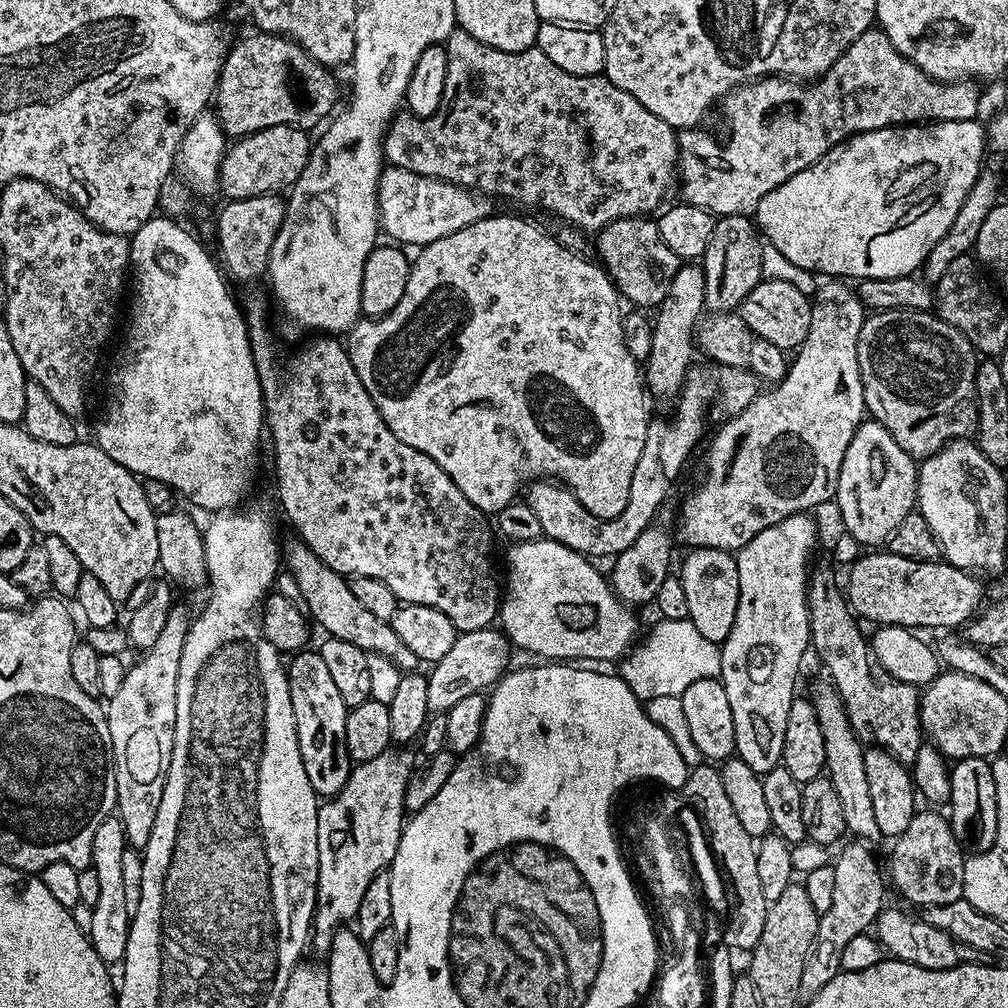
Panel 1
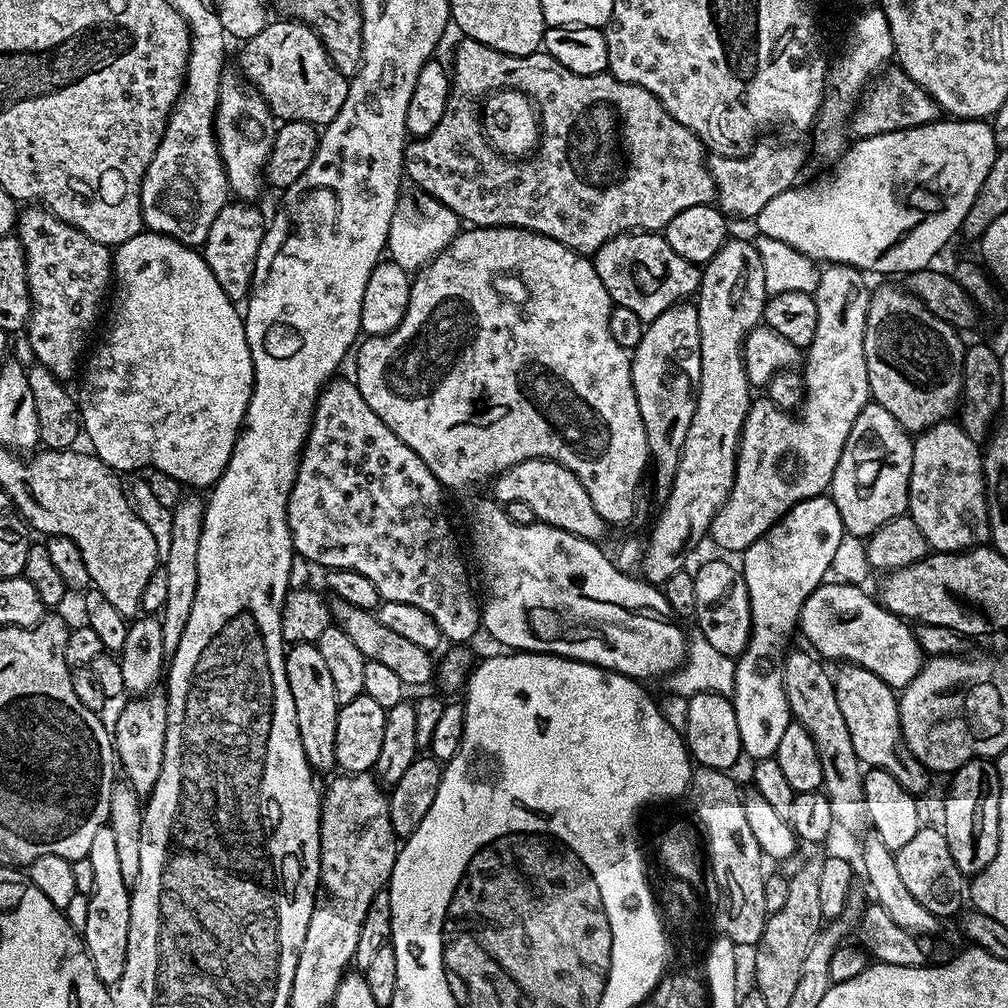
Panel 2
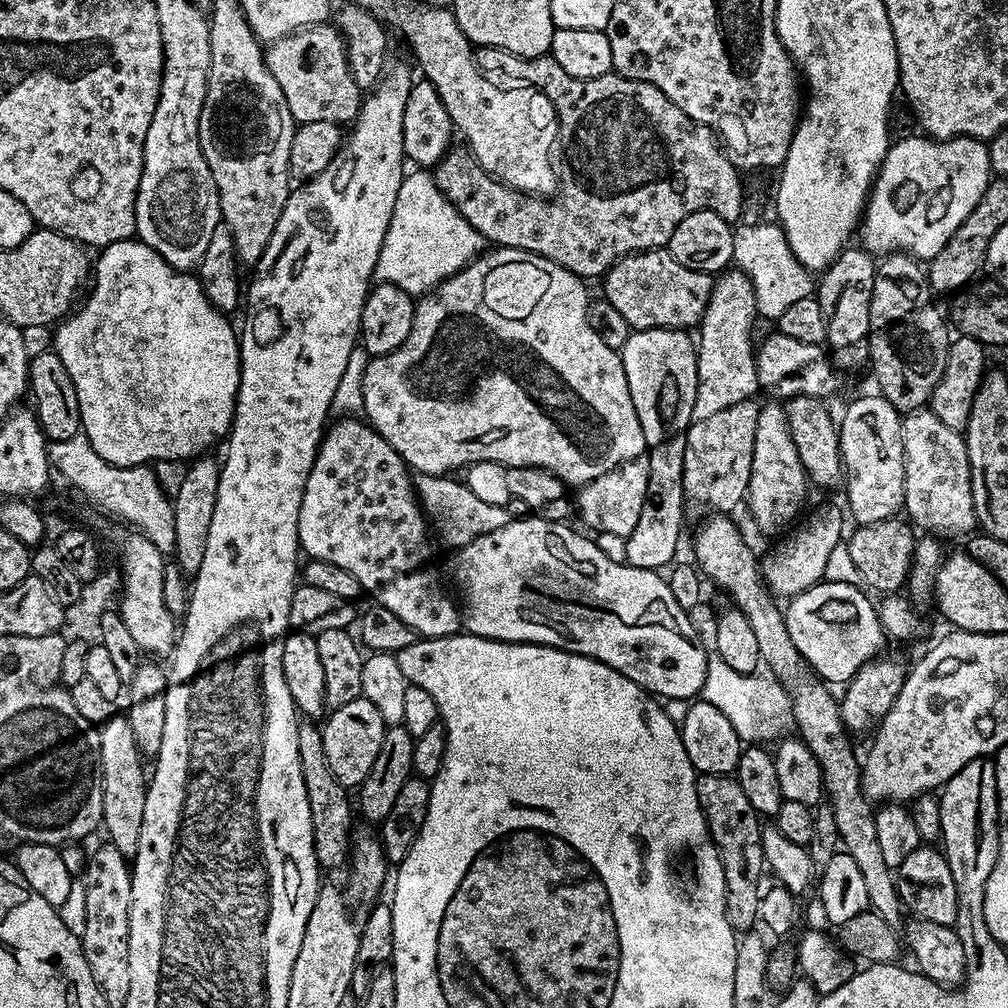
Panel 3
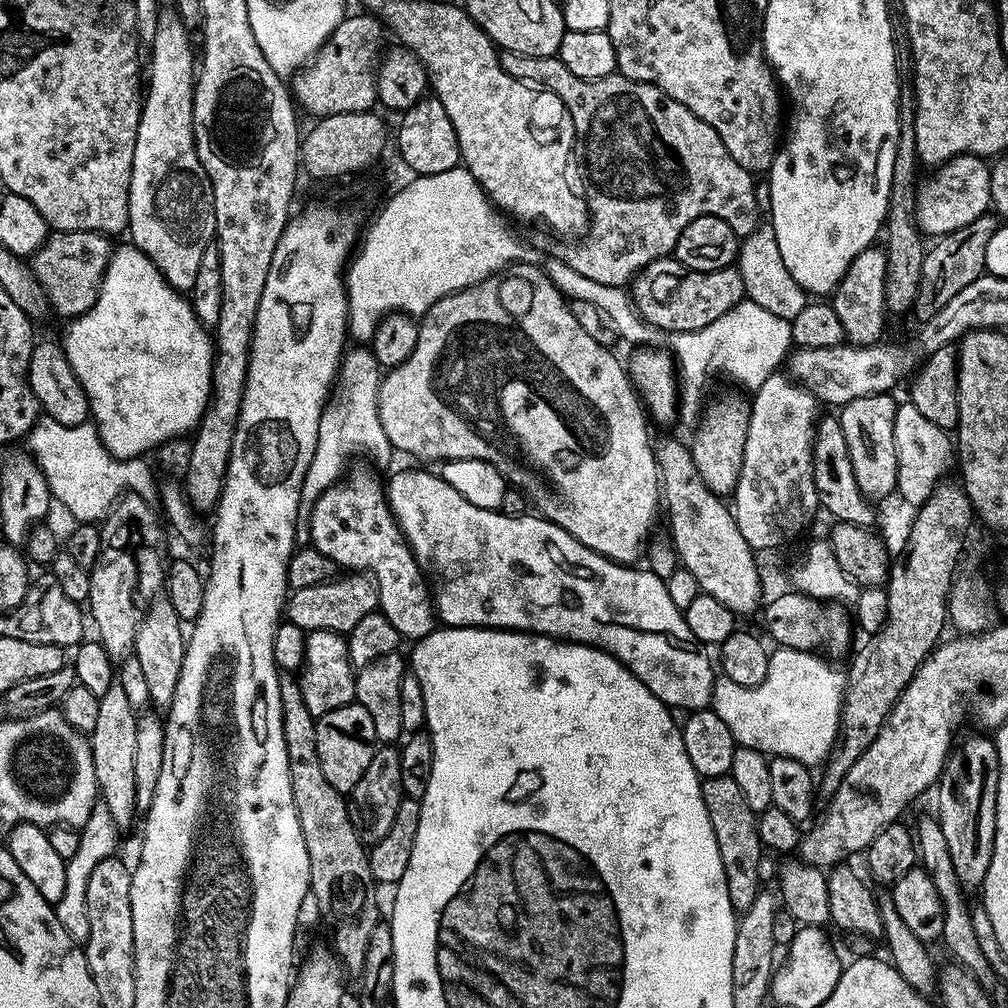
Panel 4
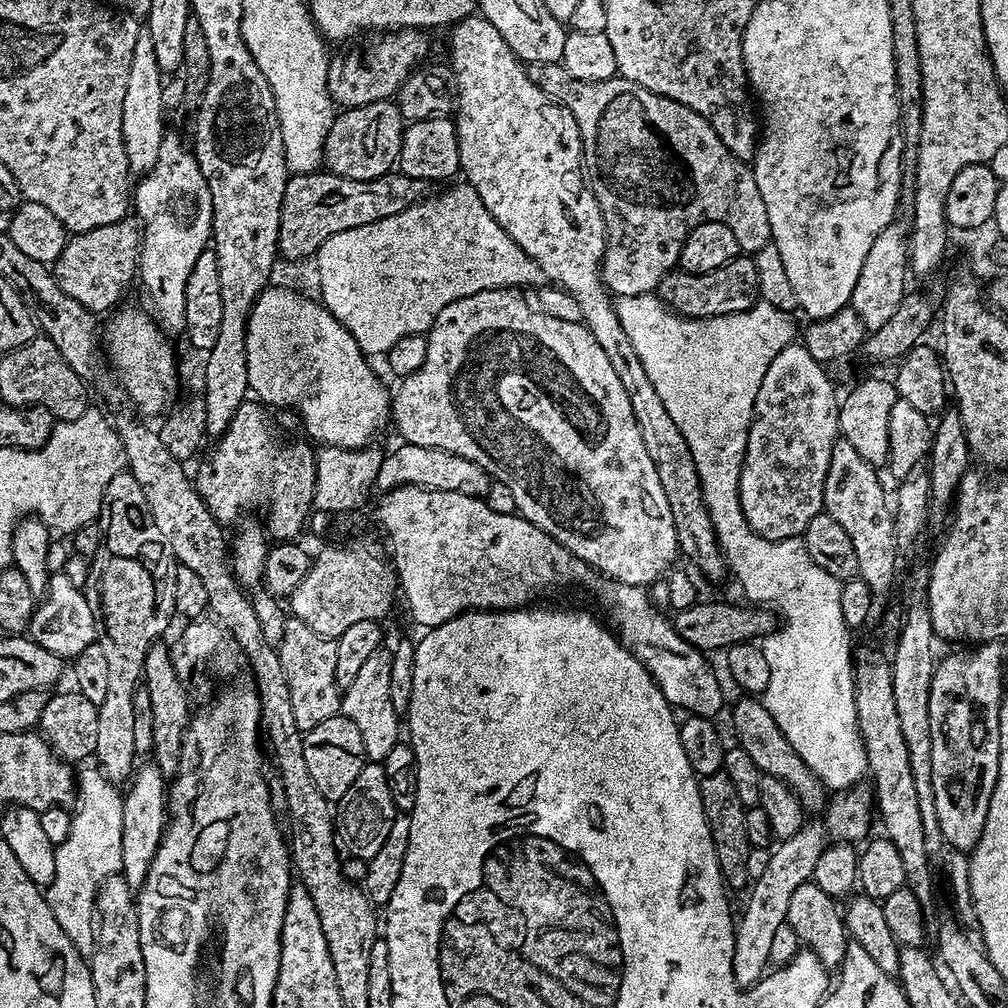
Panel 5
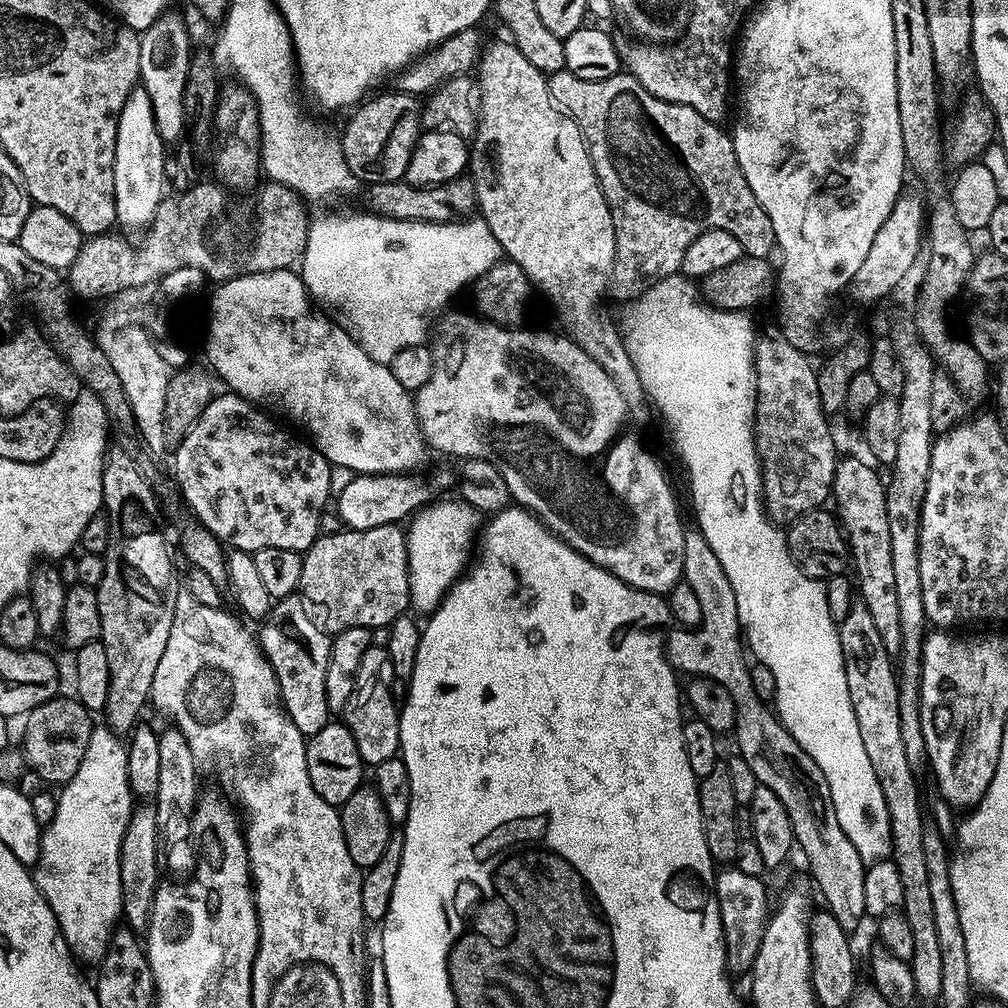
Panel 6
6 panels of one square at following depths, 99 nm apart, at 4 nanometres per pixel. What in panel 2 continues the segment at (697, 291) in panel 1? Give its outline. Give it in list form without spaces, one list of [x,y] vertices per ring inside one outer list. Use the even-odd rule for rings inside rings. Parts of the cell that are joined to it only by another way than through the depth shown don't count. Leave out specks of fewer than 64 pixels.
[[[681,302],[658,314],[658,318],[647,321],[641,340],[631,353],[630,359],[632,385],[638,398],[638,414],[642,414],[642,426],[646,430],[650,468],[651,471],[656,471],[657,501],[663,502],[674,486],[674,474],[678,474],[678,462],[682,458],[686,430],[690,430],[696,392],[700,388],[702,358],[695,303]]]

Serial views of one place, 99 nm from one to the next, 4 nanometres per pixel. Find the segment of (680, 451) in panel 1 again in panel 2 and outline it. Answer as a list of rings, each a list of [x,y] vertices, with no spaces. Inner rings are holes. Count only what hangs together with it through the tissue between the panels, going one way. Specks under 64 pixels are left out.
[[[523,460],[495,477],[495,499],[501,505],[510,502],[526,502],[536,515],[541,524],[549,524],[558,530],[566,530],[566,534],[574,534],[583,540],[593,542],[603,541],[605,520],[589,504],[588,495],[578,482],[578,478],[566,466],[553,460]]]

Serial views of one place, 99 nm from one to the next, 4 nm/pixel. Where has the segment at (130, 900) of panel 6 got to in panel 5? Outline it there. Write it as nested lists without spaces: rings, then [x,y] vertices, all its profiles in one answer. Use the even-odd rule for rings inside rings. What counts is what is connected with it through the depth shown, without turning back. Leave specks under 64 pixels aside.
[[[155,762],[147,763],[141,763],[133,771],[127,781],[122,802],[122,866],[119,875],[133,890],[140,889],[146,882],[146,874],[150,874],[150,862],[154,862],[154,854],[158,852],[169,818],[169,783]]]

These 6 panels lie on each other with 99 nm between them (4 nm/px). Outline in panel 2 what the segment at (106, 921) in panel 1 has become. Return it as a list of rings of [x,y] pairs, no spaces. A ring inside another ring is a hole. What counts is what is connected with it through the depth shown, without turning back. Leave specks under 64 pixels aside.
[[[107,826],[97,830],[90,842],[87,858],[94,869],[94,886],[88,896],[88,913],[86,926],[82,930],[84,948],[92,959],[94,974],[103,984],[114,986],[122,978],[122,970],[126,970],[126,950],[130,938],[130,902],[132,893],[130,886],[122,882],[122,869],[118,863],[118,849],[114,839],[114,830]]]

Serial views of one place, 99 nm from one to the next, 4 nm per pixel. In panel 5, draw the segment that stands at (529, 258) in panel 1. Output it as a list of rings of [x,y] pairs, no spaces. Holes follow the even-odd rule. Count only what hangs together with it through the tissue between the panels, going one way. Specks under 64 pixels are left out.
[[[515,287],[495,288],[494,290],[482,290],[478,294],[470,294],[466,298],[458,298],[454,302],[450,302],[450,306],[446,306],[446,310],[442,310],[442,314],[438,314],[438,318],[434,318],[432,327],[428,329],[426,335],[428,345],[426,346],[426,362],[422,362],[422,366],[418,366],[418,370],[414,370],[414,374],[403,377],[399,381],[400,389],[394,392],[394,399],[390,404],[390,420],[400,431],[400,440],[406,444],[414,446],[426,446],[434,450],[446,450],[450,454],[458,454],[462,458],[466,458],[470,462],[474,462],[477,466],[484,469],[492,480],[497,480],[505,484],[509,490],[514,493],[514,502],[516,503],[516,512],[523,516],[534,526],[538,526],[546,534],[550,534],[550,538],[554,538],[562,546],[566,546],[566,550],[570,550],[582,562],[586,562],[589,568],[595,568],[601,576],[617,580],[619,584],[639,584],[641,586],[649,586],[656,579],[663,577],[665,573],[673,567],[672,564],[678,560],[678,549],[676,547],[676,531],[674,530],[674,514],[670,514],[670,502],[666,502],[666,490],[662,490],[662,482],[658,482],[658,470],[654,470],[654,462],[650,462],[650,454],[646,454],[646,446],[642,443],[642,434],[638,430],[638,422],[634,418],[634,410],[630,410],[630,398],[626,398],[626,386],[622,386],[622,382],[618,379],[618,373],[614,371],[614,366],[610,366],[610,358],[606,358],[602,346],[598,346],[598,342],[594,338],[594,334],[584,323],[566,322],[560,318],[547,317],[546,314],[535,313],[527,306],[525,297],[517,291]]]

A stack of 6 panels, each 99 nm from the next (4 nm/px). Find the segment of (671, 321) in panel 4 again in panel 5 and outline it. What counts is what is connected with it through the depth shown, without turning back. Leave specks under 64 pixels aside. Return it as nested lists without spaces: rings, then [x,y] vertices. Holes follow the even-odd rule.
[[[748,254],[735,256],[724,268],[706,274],[673,270],[662,278],[658,295],[671,311],[690,316],[694,320],[709,320],[712,316],[729,316],[749,312],[758,303],[760,295],[758,270],[753,257]]]

